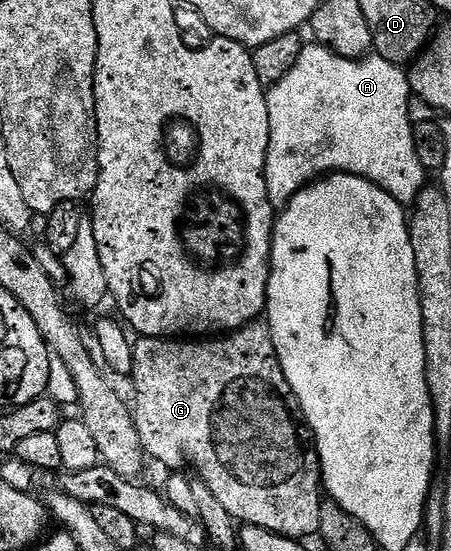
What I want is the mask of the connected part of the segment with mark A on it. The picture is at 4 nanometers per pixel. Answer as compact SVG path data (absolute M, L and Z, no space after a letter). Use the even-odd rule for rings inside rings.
M313 42L299 54L291 74L268 89L265 101L269 115L269 149L265 159L267 194L274 209L284 209L289 199L318 178L335 172L370 180L387 190L403 206L412 206L417 195L427 187L427 173L419 154L415 154L413 124L408 116L410 98L406 69L370 54L359 60L348 60L330 48Z

